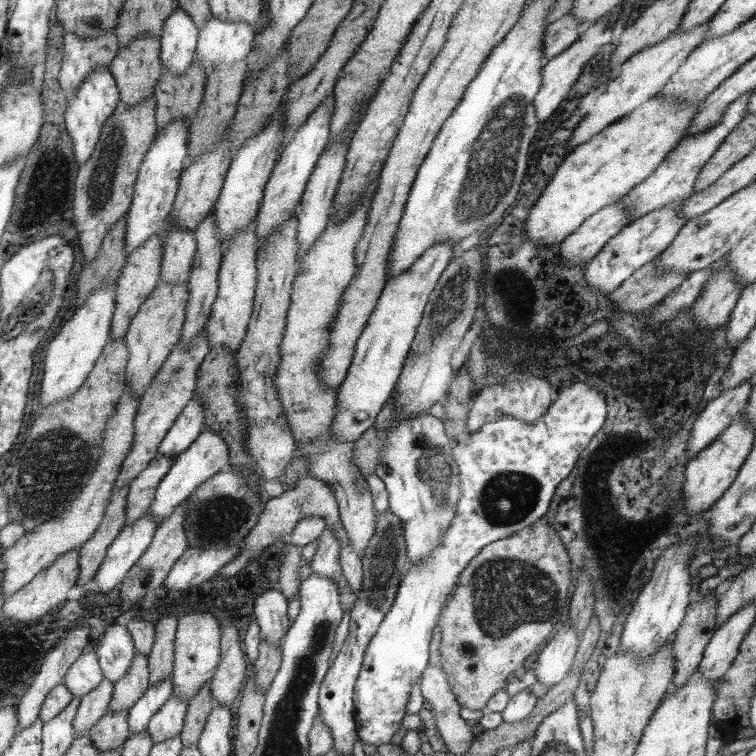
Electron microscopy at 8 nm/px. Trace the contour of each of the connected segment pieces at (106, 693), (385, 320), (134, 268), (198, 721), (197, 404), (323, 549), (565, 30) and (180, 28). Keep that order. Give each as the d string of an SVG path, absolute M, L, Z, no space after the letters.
M104 678L98 688L81 697L72 721L75 737L85 736L85 732L90 734L91 728L109 712L109 704L113 700L113 686L113 682Z
M449 242L435 244L409 270L388 278L377 307L357 340L348 374L337 388L337 410L332 426L337 442L356 442L376 424L377 416L396 390L397 380L409 356L409 348L421 324L426 303L437 287L442 272L449 266L453 247Z
M157 233L151 236L149 240L140 248L127 257L124 270L121 271L121 276L116 283L116 310L113 314L112 335L111 338L123 338L126 331L129 330L130 323L136 316L137 312L141 310L143 303L149 298L149 295L154 292L157 285L161 283L161 260L162 260L162 239Z
M209 683L201 687L201 692L193 696L187 706L185 723L179 734L184 746L197 744L200 734L204 730L210 711L217 705L212 698Z
M191 400L178 415L165 439L159 444L158 452L164 456L177 456L189 450L191 444L199 438L205 430L205 414L203 404L199 400Z
M326 528L324 533L318 537L319 545L315 556L310 562L311 570L318 576L331 578L338 585L338 592L341 592L342 608L352 611L357 595L349 587L346 577L341 571L342 545L332 529Z
M568 14L546 27L546 34L542 38L546 61L550 61L577 42L580 24L582 23L578 23L574 15Z
M178 6L162 28L161 65L174 75L184 75L196 58L199 29Z

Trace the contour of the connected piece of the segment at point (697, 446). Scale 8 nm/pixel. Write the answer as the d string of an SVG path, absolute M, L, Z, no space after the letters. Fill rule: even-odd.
M754 376L751 380L739 382L736 388L721 390L717 398L711 400L705 410L698 415L688 442L689 460L714 443L745 410L753 382Z

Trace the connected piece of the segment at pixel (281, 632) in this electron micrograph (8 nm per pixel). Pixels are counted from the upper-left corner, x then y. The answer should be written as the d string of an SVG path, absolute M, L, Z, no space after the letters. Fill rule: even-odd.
M277 587L265 590L254 602L254 616L260 627L261 641L281 646L281 640L291 627L287 614L288 598Z

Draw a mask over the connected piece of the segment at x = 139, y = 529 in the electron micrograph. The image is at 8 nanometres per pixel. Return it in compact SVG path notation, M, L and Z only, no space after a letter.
M150 512L140 517L138 521L128 523L128 525L124 526L124 529L118 534L118 537L110 544L106 558L104 558L100 567L98 567L98 572L96 572L93 578L94 582L98 584L98 588L96 589L97 592L100 594L108 594L108 592L116 588L116 586L123 581L123 578L126 578L127 572L150 547L156 528L158 528L158 525L154 523L154 519L152 519Z

